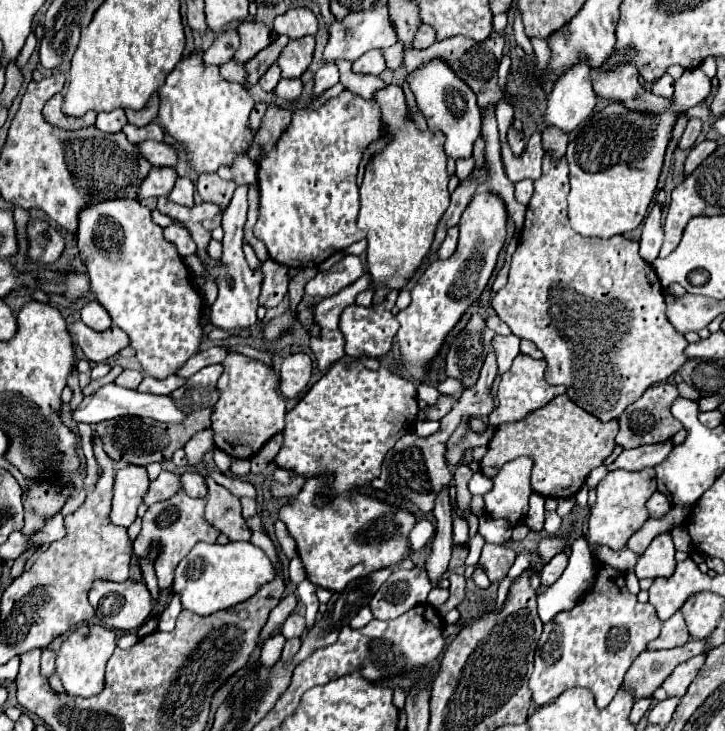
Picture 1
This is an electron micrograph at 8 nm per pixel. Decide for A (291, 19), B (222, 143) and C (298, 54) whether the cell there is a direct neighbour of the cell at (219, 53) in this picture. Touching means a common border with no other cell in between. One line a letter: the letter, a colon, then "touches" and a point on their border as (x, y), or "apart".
A: apart
B: touches (208, 64)
C: apart

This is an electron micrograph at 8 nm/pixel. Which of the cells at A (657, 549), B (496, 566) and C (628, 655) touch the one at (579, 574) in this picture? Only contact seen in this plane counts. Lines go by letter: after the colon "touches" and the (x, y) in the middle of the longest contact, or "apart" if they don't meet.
A: apart
B: apart
C: touches (578, 601)

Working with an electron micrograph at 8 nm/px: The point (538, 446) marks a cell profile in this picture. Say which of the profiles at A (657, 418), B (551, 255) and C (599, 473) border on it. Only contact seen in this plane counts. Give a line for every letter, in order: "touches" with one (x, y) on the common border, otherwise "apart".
A: touches (617, 432)
B: touches (588, 412)
C: touches (591, 470)

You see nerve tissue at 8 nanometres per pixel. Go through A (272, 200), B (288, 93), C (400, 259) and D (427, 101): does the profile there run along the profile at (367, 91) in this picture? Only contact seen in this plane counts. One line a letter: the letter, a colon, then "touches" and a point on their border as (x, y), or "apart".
A: touches (358, 95)
B: apart
C: touches (378, 91)
D: apart

